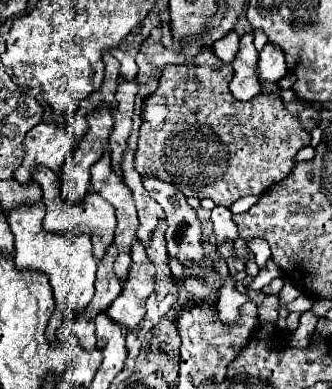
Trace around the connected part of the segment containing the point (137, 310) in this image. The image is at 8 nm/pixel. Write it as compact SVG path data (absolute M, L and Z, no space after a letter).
M140 241L132 247L132 265L128 277L124 281L124 289L114 299L114 303L106 309L110 319L116 319L126 329L138 329L142 315L146 313L144 303L148 295L154 291L154 265L146 257L144 245Z

